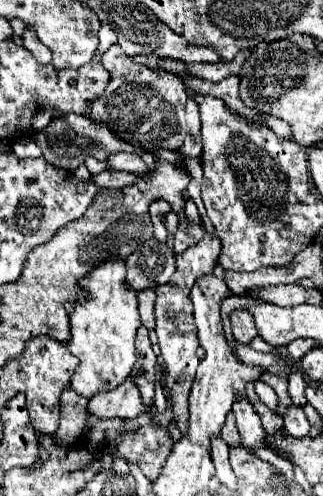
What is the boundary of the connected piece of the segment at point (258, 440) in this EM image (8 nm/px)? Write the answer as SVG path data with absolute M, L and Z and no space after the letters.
M248 399L236 401L232 411L236 415L236 427L238 427L238 433L242 439L242 447L248 451L254 451L254 447L266 447L264 427L262 427L260 417L254 411L252 403Z

